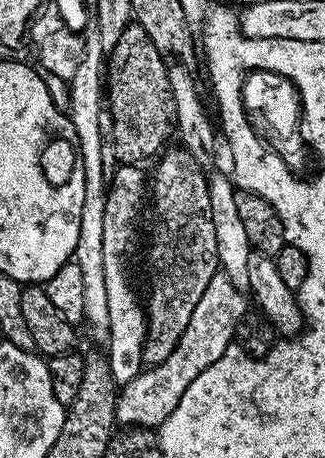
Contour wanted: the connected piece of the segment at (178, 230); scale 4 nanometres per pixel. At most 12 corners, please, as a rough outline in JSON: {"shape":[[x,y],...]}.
{"shape":[[151,171],[143,360],[171,357],[219,273],[206,172]]}

